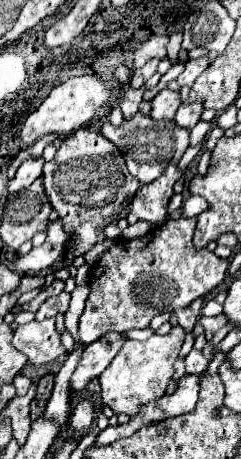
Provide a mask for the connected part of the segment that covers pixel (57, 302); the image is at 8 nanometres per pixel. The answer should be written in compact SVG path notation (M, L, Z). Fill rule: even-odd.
M61 292L61 294L53 296L53 298L47 298L47 300L41 304L41 308L37 310L35 320L41 322L41 320L45 320L45 318L55 318L57 314L65 314L67 308L69 308L69 300L71 300L71 294L67 294L67 292Z

